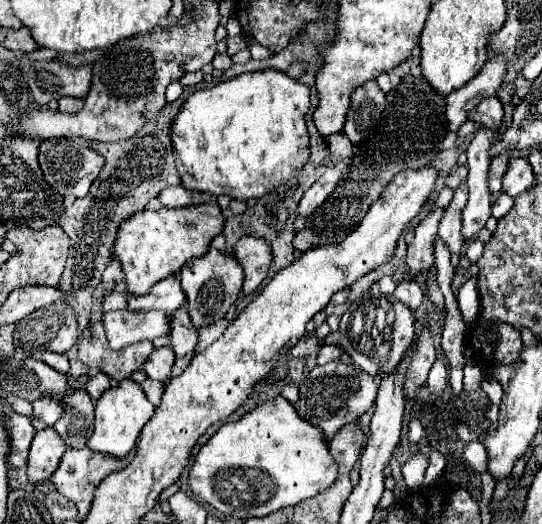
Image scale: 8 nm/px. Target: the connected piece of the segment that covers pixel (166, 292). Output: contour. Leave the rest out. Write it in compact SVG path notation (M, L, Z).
M176 276L164 278L162 282L154 284L152 290L144 296L128 294L130 310L164 310L168 314L174 314L182 306L186 306L186 294Z

